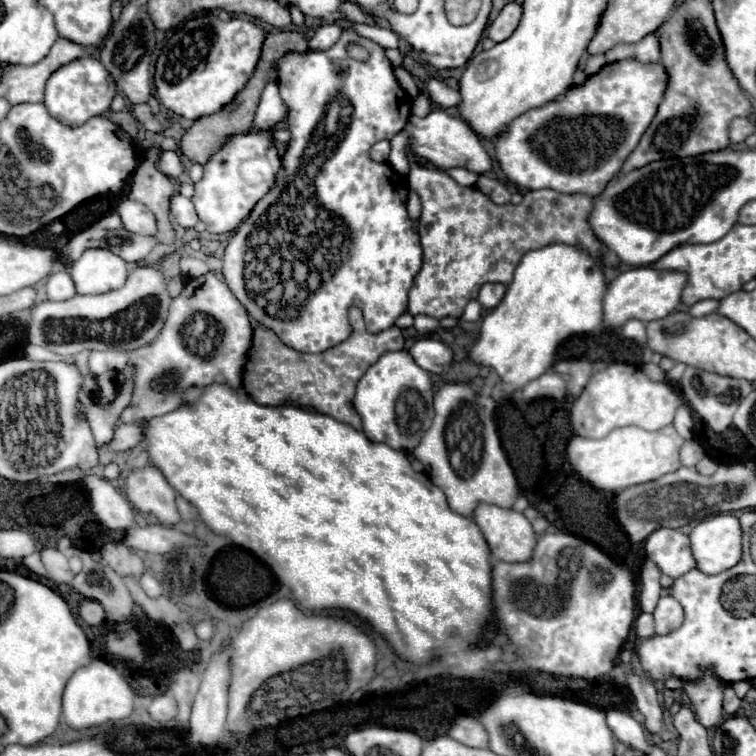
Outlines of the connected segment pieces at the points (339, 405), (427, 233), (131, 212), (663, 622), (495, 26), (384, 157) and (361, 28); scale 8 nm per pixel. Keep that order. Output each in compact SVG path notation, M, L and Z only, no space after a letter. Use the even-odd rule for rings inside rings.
M356 307L350 309L348 317L350 323L354 323L352 335L340 345L318 355L300 353L284 345L278 339L278 335L272 333L270 329L256 325L252 335L252 345L246 355L246 365L242 371L242 385L250 393L250 397L260 405L296 403L302 407L312 407L324 415L336 417L338 421L352 425L354 429L362 429L362 419L352 405L352 397L356 393L356 381L364 375L368 365L372 365L372 361L380 357L380 353L402 349L404 337L398 327L390 327L380 333L368 333L364 327L362 311Z
M408 151L410 175L408 183L422 201L422 215L418 221L418 235L422 245L422 269L416 273L414 283L408 291L408 311L412 315L430 315L436 319L444 317L462 317L462 311L468 301L478 297L478 291L484 283L502 283L508 285L512 281L514 269L520 259L534 249L542 249L552 243L566 243L588 251L592 257L600 257L600 241L592 233L588 225L588 213L592 209L592 197L576 193L564 195L552 189L526 191L520 205L496 205L478 191L476 187L458 185L446 171L440 169L424 169L412 159L412 151Z
M122 199L118 203L116 211L122 217L124 229L128 229L132 233L140 233L140 235L156 233L156 219L146 205L132 201L132 199Z
M662 595L656 609L654 609L654 627L656 627L656 635L666 635L672 633L674 629L678 629L684 621L684 609L682 605L670 597L670 595Z
M508 3L500 15L490 23L488 27L488 37L494 41L494 43L500 43L504 39L508 39L514 29L518 27L520 23L520 17L522 17L522 5L518 3Z
M378 141L378 143L372 145L372 149L370 149L370 159L372 159L372 161L388 163L388 155L390 155L390 141Z
M350 23L350 27L354 31L358 31L360 35L376 41L384 49L398 49L398 35L390 29L384 29L384 27L378 27L378 25L364 25L364 23Z

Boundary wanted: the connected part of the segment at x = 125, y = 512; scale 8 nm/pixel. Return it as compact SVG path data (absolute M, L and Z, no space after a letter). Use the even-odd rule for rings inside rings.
M88 475L82 485L90 493L90 507L98 521L108 529L134 529L136 517L130 501L106 479Z

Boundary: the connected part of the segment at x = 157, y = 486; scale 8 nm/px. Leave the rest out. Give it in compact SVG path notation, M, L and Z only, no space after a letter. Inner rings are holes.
M144 467L128 475L126 497L140 513L154 515L162 525L176 525L180 513L176 509L176 491L164 481L156 467Z

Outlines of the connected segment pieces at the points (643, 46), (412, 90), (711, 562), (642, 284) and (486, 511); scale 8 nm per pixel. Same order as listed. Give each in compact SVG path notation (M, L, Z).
M656 33L644 37L638 43L618 43L606 53L606 63L620 59L634 59L640 63L658 63L660 61L660 43Z
M400 65L400 67L394 67L394 75L396 75L396 79L400 81L400 85L408 91L408 95L410 97L416 97L418 93L420 93L420 89L416 87L416 83L414 83L414 79L412 79L412 75Z
M720 513L700 521L690 531L690 549L696 559L696 569L700 569L706 575L716 575L734 567L742 557L742 529L738 519L730 513Z
M636 267L628 269L626 273L618 275L604 297L604 327L620 329L624 321L636 317L640 321L654 321L670 315L682 297L682 289L686 285L688 277L682 271L658 271L654 267Z
M478 503L478 507L474 509L474 521L488 543L492 559L520 563L532 555L536 533L522 513L488 503Z

